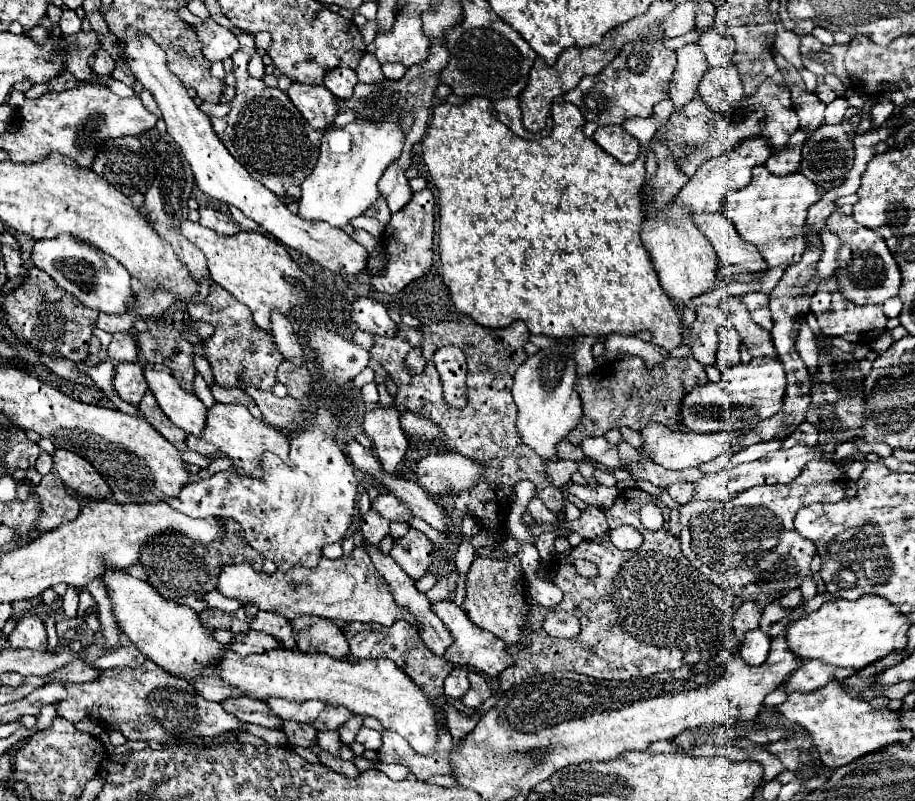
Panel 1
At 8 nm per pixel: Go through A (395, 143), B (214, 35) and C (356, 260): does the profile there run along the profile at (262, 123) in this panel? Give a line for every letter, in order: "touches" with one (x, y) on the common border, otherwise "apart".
A: touches (314, 165)
B: touches (238, 41)
C: touches (241, 162)

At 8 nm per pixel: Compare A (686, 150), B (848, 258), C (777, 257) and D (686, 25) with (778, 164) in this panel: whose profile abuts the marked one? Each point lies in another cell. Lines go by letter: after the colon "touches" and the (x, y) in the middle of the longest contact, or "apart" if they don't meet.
A: touches (787, 142)
B: apart
C: touches (779, 174)
D: apart

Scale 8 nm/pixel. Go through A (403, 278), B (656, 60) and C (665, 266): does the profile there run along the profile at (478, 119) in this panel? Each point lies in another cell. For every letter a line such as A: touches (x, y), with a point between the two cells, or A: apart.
A: touches (435, 243)
B: touches (576, 106)
C: touches (653, 264)

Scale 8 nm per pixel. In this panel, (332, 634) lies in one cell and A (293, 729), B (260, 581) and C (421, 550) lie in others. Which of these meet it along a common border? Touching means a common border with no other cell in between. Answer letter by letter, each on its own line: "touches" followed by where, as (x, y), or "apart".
A: apart
B: touches (319, 617)
C: apart

